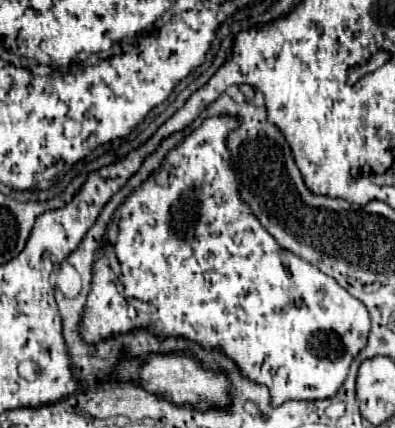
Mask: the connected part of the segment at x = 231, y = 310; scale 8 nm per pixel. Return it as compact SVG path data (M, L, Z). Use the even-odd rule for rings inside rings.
M216 115L202 121L198 129L194 129L180 145L176 145L162 161L160 169L156 169L130 197L126 197L126 203L120 205L106 227L106 243L110 245L114 257L118 259L120 273L118 277L106 267L106 259L96 257L94 261L94 285L90 285L90 293L86 299L86 307L82 313L82 321L78 325L78 333L86 345L98 345L100 341L108 341L114 337L114 333L130 333L136 329L148 329L152 335L156 335L160 341L174 337L174 339L188 339L198 343L204 349L222 349L226 357L230 357L240 373L248 377L250 381L258 385L266 385L270 389L270 403L274 407L282 405L288 399L300 399L300 401L314 401L314 399L328 399L334 397L336 391L342 387L352 359L358 355L358 351L366 345L366 337L370 331L370 317L366 307L352 297L344 287L340 287L332 277L324 275L318 267L312 263L300 259L298 255L290 253L288 249L282 249L274 237L262 229L262 223L250 213L250 205L238 197L238 181L234 177L234 171L230 169L230 151L226 149L228 135L238 129L242 123L240 117L234 115ZM116 279L122 283L122 293L116 293Z

